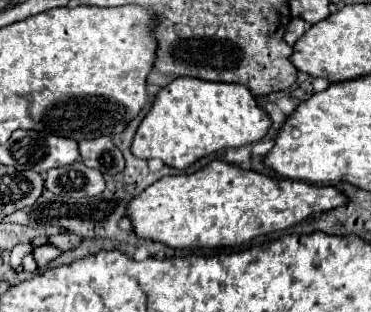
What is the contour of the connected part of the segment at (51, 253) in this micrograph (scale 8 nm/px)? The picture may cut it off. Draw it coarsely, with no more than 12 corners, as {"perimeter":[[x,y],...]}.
{"perimeter":[[41,245],[33,251],[39,269],[45,269],[63,251],[55,245]]}

